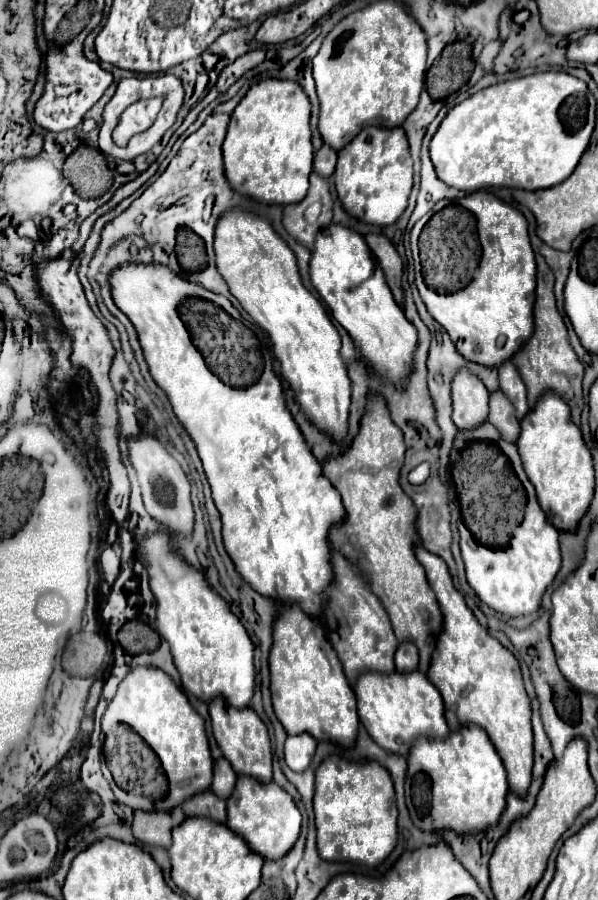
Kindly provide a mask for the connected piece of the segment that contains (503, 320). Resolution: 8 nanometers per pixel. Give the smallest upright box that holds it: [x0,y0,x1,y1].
[417,192,535,366]

